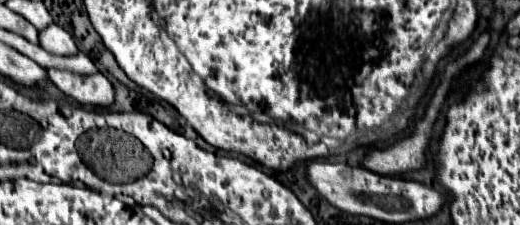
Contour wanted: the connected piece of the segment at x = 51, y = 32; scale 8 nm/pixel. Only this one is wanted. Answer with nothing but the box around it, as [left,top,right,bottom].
[39,23,77,55]

